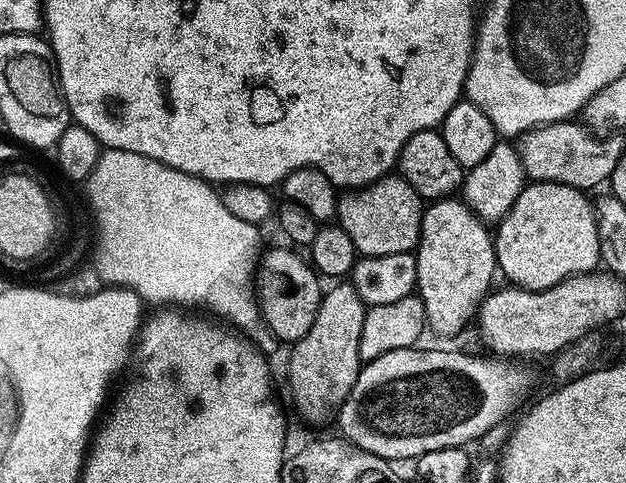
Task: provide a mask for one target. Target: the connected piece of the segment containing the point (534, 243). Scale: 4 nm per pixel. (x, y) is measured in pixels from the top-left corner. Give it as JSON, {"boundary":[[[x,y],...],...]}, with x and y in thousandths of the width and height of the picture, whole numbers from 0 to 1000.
{"boundary":[[[888,377],[842,379],[818,435],[794,458],[788,482],[794,561],[800,569],[804,563],[819,594],[845,605],[875,600],[909,571],[925,571],[957,553],[962,528],[955,470],[946,414],[936,406],[941,404],[928,389]]]}

